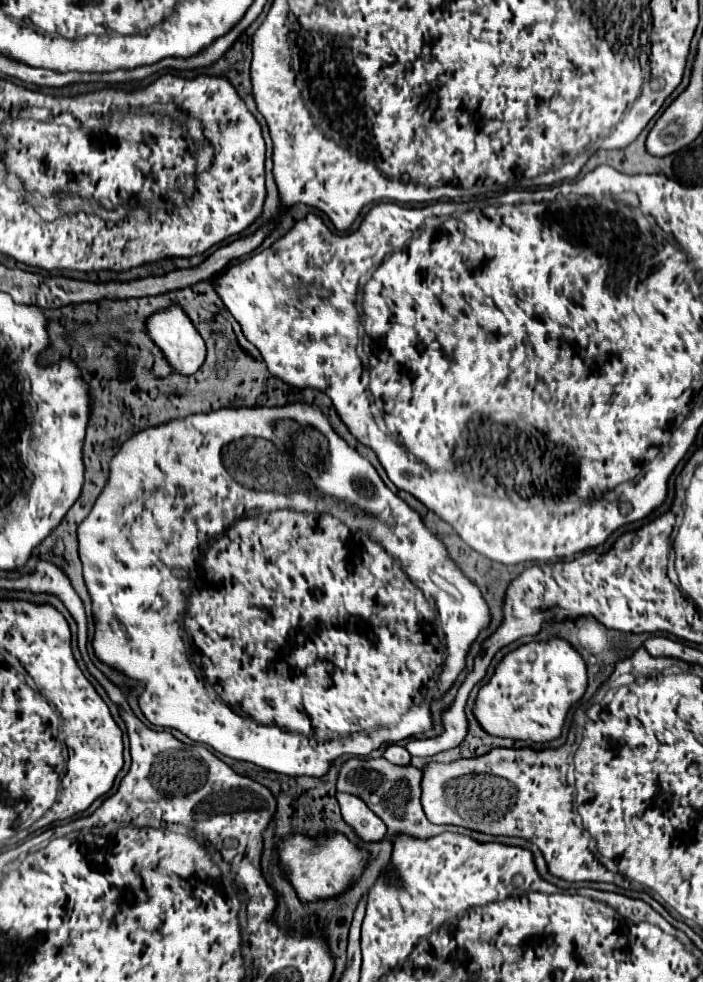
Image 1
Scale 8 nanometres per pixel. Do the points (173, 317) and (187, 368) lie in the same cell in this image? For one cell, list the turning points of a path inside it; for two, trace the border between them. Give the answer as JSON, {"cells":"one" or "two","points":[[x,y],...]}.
{"cells":"one","points":[[184,339]]}

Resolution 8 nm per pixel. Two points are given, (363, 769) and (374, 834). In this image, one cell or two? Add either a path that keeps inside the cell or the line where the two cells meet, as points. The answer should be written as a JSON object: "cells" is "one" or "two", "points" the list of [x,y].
{"cells":"two","points":[[337,792],[345,792],[349,795],[357,796],[361,801],[364,801],[366,806],[384,822],[387,828],[385,837]]}

